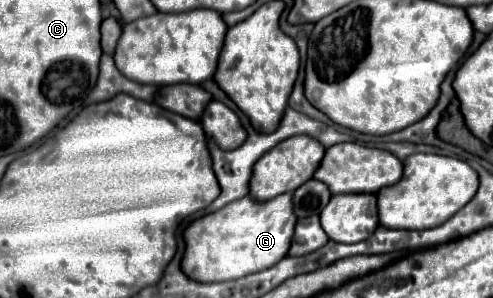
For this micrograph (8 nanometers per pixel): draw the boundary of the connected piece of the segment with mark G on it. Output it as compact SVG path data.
M282 194L266 202L254 200L252 196L234 200L232 204L194 220L186 228L182 268L200 282L226 282L262 272L288 254L296 222L292 194Z

